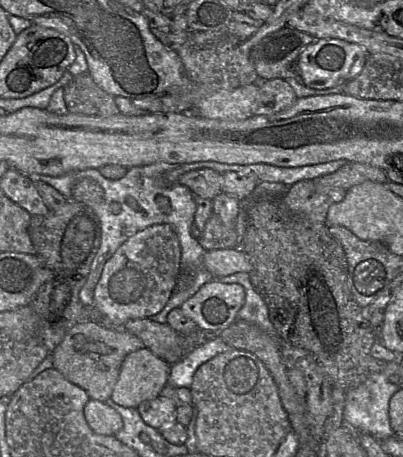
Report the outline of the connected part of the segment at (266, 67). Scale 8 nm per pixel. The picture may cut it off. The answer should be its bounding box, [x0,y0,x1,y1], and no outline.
[250,26,315,80]

